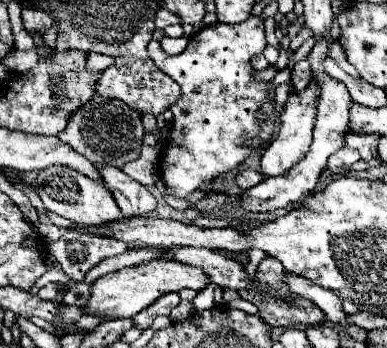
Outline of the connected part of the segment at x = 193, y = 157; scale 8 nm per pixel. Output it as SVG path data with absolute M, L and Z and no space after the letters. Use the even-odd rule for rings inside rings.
M250 16L244 20L244 24L212 24L204 26L196 36L188 40L188 46L182 54L178 56L168 56L160 42L152 40L148 46L148 54L154 60L154 64L168 74L174 82L180 86L180 98L170 106L174 114L174 122L170 128L170 136L166 142L166 150L160 158L160 172L162 180L168 188L168 192L176 198L186 198L194 190L198 190L202 184L214 180L216 176L234 170L240 162L244 162L250 154L256 152L256 148L246 148L242 146L244 140L260 136L264 142L270 140L274 132L274 102L268 100L268 86L270 82L256 82L254 80L254 68L250 66L250 60L254 54L260 54L266 48L266 38L264 38L264 26L262 18ZM262 106L264 114L268 116L266 122L258 124L254 114Z

